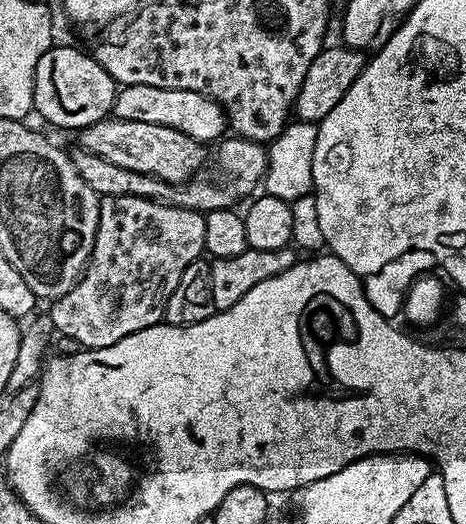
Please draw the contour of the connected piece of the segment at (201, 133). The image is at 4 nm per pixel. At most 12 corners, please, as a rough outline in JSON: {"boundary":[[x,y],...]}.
{"boundary":[[120,86],[112,114],[178,128],[202,144],[226,134],[223,106],[182,88]]}

